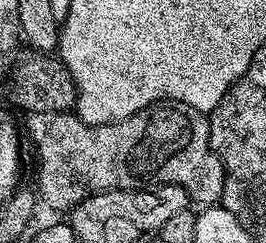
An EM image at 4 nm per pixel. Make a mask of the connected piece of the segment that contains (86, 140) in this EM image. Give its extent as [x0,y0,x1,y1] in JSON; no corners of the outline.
[38,101,225,211]

